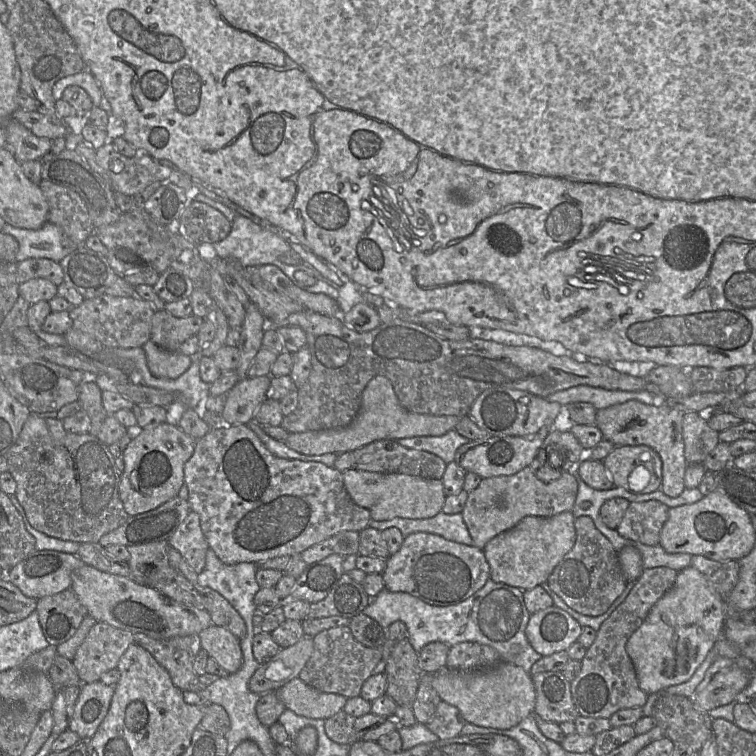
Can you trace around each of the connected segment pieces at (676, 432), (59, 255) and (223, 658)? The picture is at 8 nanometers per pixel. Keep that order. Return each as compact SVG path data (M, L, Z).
M627 401L597 410L596 426L615 446L646 445L654 449L662 460L662 484L660 490L669 497L678 497L686 488L684 476L688 463L684 454L682 436L683 414L681 410L662 404L654 406L639 401Z
M48 222L37 230L21 229L6 224L2 232L14 237L19 244L16 263L29 258L47 258L59 263L78 248L58 226Z
M212 625L198 634L200 645L208 655L229 674L236 673L242 666L241 640L229 630Z

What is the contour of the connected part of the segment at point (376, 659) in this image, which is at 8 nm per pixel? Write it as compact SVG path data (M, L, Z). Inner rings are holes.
M348 626L323 630L313 636L313 642L313 654L299 673L299 678L321 692L341 694L346 698L359 696L363 684L383 660L381 649L362 645Z

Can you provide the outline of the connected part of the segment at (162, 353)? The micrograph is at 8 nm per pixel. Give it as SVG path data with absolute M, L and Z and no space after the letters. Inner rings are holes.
M150 340L142 347L145 351L148 369L155 377L176 379L191 365L190 356L179 351L164 350Z

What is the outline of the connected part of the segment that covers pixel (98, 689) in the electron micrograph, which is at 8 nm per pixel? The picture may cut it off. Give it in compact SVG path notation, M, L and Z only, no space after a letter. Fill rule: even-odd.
M100 681L83 683L80 687L80 693L68 729L76 732L82 740L87 741L93 737L109 711L114 690L114 687Z

